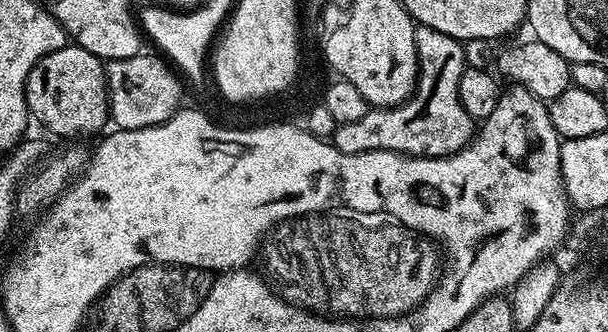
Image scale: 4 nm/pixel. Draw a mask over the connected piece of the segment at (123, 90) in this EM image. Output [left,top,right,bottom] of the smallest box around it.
[107,51,181,129]

